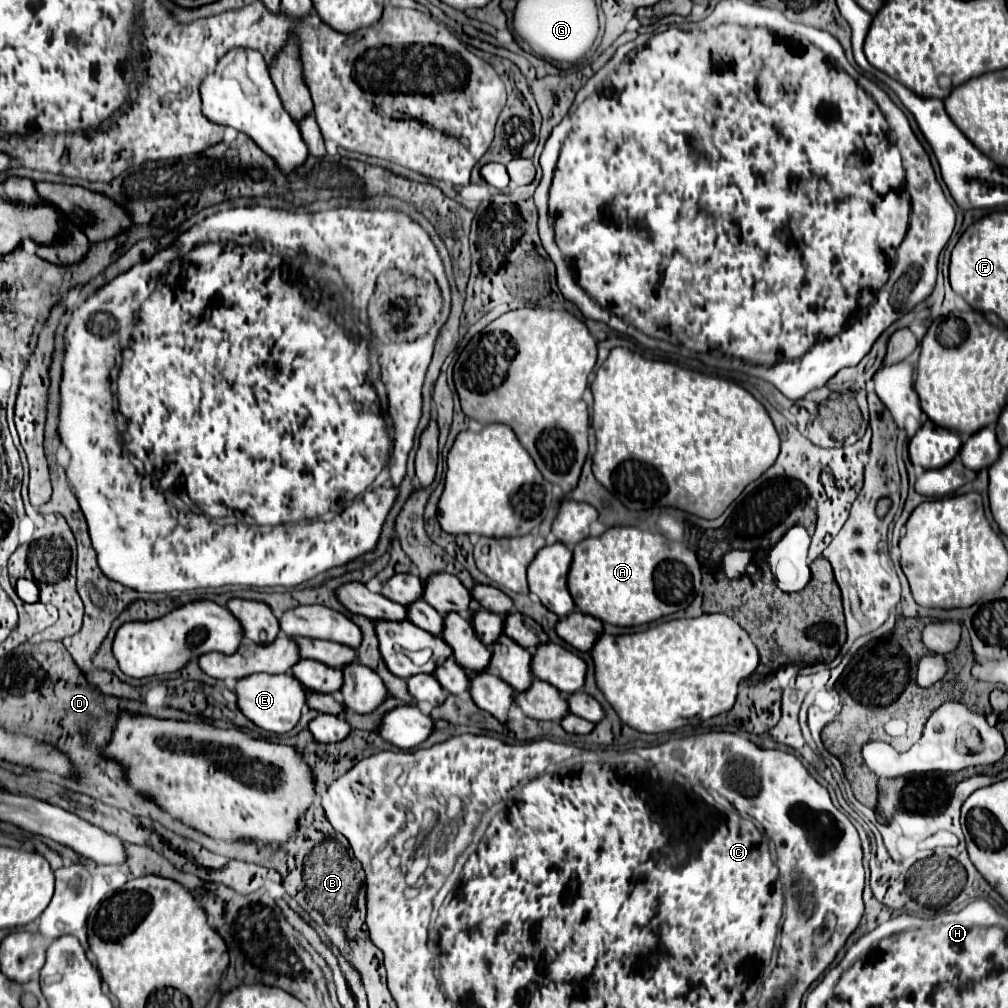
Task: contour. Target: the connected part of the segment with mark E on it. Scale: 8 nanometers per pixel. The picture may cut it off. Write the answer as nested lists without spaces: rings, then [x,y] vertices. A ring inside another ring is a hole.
[[[248,675],[248,679],[238,679],[234,683],[234,693],[238,697],[240,711],[258,727],[272,733],[290,731],[298,723],[302,707],[306,705],[306,691],[294,675]]]

